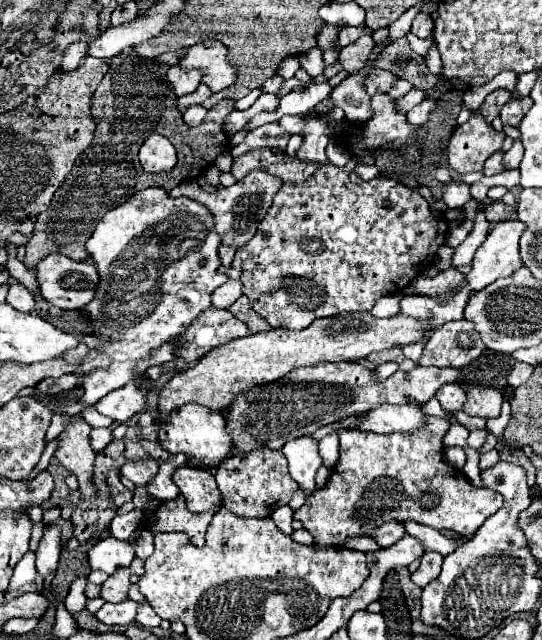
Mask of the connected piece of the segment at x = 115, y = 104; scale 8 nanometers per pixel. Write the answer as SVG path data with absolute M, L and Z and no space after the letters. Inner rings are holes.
M133 49L113 57L109 71L99 83L91 103L91 115L95 123L93 143L77 157L65 183L55 191L49 209L37 215L33 235L25 245L27 253L23 263L29 271L35 271L37 263L49 253L63 253L75 261L89 261L85 243L93 233L93 227L101 221L101 215L105 215L105 211L119 207L141 189L161 187L165 191L171 191L177 183L199 177L207 167L215 163L219 155L229 149L229 137L223 131L223 123L207 119L199 127L189 127L185 125L183 115L175 107L175 99L143 95L173 93L169 81L153 81L153 65L147 65L147 73L141 73L145 61L147 59L137 55ZM131 83L137 83L137 103L133 99L133 91L129 89ZM151 133L161 133L175 145L175 149L179 151L177 169L171 169L163 175L149 175L141 169L137 153Z

